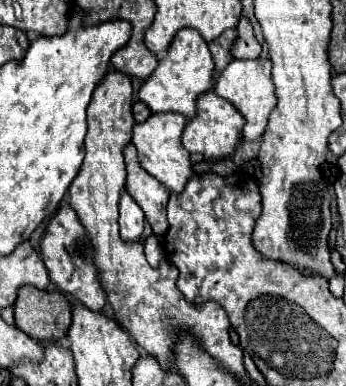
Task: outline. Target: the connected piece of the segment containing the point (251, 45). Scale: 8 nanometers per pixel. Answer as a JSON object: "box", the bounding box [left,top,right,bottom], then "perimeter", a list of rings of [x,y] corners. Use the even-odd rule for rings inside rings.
{"box":[231,17,261,59],"perimeter":[[[241,17],[237,33],[239,35],[237,35],[237,39],[235,39],[233,47],[231,47],[233,59],[255,59],[255,57],[259,57],[261,45],[257,43],[257,39],[253,35],[253,27],[245,17]]]}

